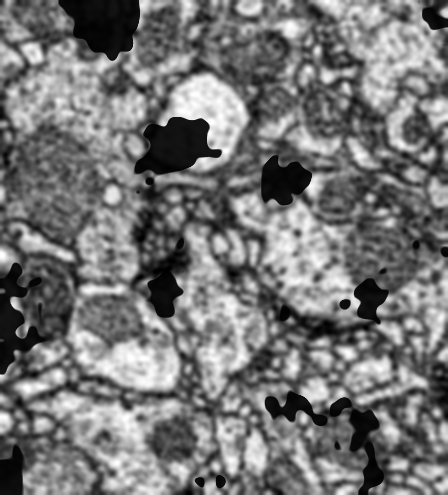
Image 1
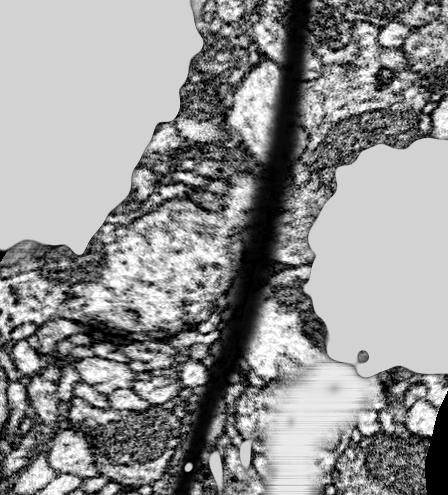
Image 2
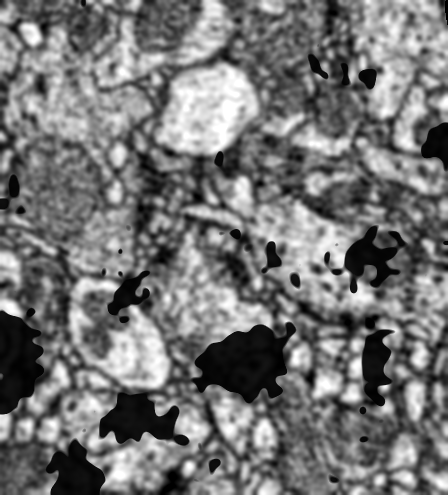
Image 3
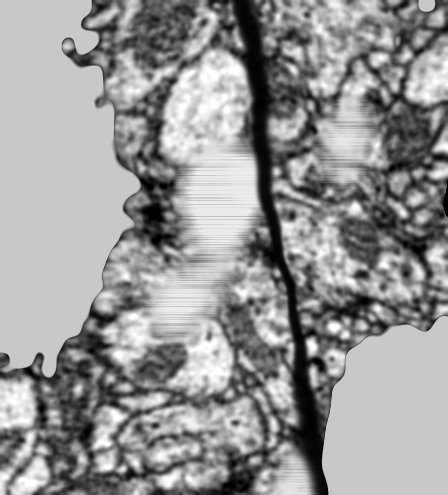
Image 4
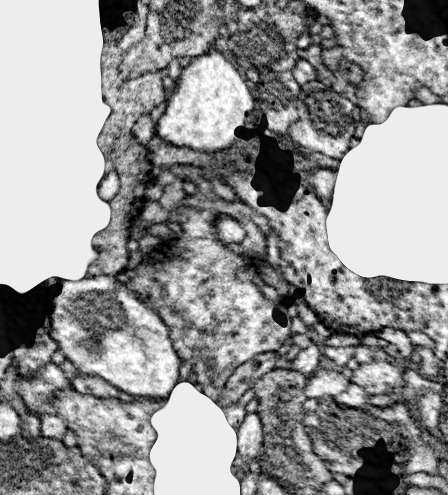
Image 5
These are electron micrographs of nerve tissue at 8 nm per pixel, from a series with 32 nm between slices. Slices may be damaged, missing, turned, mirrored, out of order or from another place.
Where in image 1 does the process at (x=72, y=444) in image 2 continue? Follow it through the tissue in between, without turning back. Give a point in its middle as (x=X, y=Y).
(x=401, y=462)

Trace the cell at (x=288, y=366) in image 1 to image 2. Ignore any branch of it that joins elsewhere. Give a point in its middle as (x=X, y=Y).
(x=192, y=375)

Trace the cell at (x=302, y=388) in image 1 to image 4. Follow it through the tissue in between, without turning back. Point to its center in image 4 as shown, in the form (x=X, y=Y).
(x=337, y=361)

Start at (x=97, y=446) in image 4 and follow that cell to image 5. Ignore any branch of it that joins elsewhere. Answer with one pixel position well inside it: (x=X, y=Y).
(x=34, y=393)

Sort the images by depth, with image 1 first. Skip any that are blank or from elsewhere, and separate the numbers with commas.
1, 5, 3, 2, 4

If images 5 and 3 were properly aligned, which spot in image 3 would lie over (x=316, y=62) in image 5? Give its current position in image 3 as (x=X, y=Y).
(x=335, y=57)

